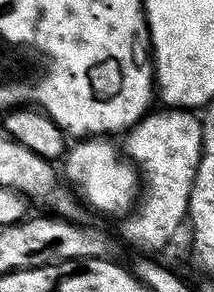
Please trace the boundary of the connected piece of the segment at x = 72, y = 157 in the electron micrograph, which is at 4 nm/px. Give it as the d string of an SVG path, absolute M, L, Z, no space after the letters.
M104 138L77 141L64 158L69 178L84 192L83 201L102 212L125 213L137 199L140 188L139 171L135 165Z

